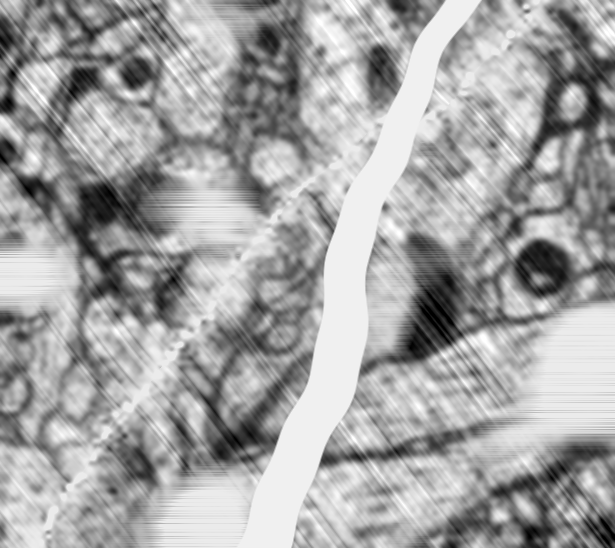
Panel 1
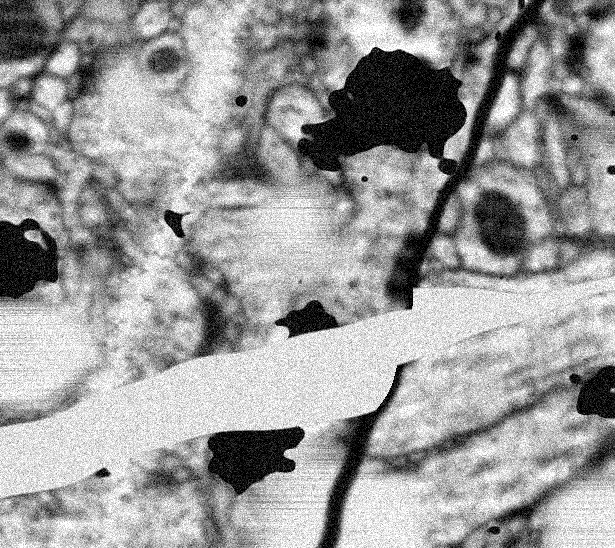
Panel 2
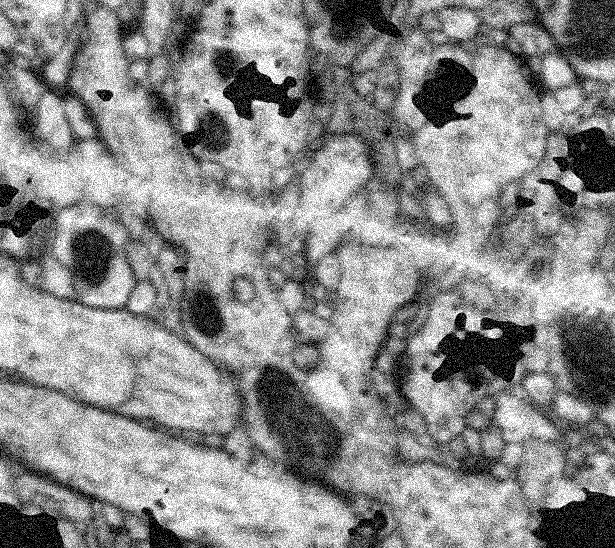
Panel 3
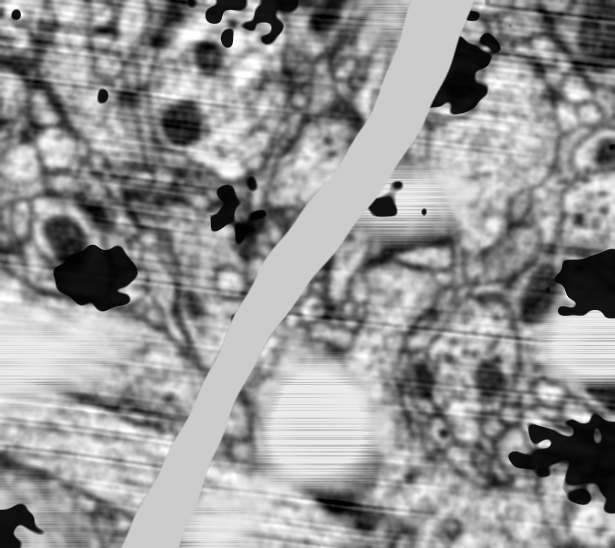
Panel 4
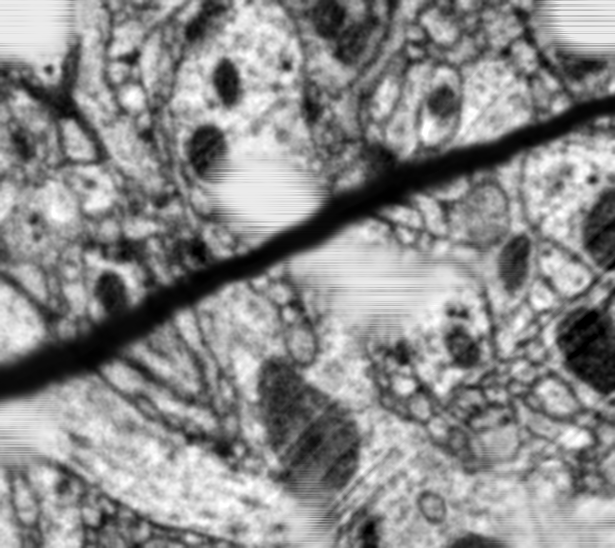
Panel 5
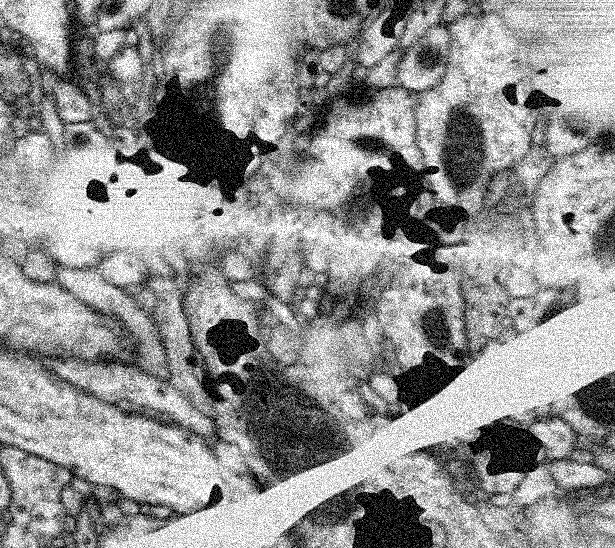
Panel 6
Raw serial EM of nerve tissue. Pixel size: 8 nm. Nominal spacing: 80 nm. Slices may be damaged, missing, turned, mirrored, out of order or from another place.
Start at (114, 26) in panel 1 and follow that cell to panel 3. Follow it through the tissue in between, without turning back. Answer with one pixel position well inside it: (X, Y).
(462, 25)

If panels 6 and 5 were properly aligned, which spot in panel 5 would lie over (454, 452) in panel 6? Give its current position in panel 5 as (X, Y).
(453, 420)

